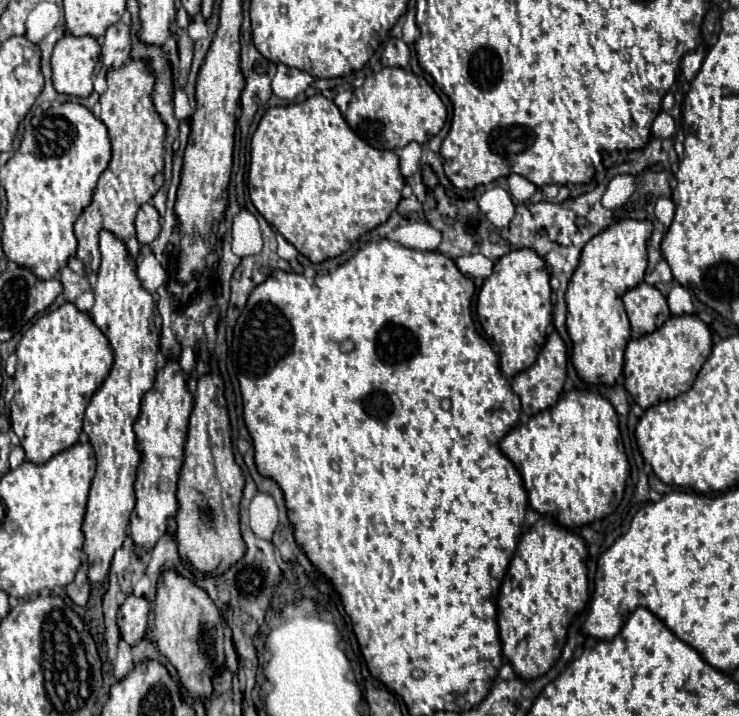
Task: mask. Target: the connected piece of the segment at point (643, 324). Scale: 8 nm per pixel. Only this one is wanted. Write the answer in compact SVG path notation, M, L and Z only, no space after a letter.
M645 282L629 290L623 296L623 304L635 336L655 332L657 328L661 328L661 324L671 318L665 296L655 286L649 286Z

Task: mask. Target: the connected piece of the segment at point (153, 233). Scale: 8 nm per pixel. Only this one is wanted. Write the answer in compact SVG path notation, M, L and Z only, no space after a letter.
M145 202L137 210L135 226L137 226L137 240L139 240L139 244L151 244L159 236L159 230L161 230L159 212L155 210L153 204Z

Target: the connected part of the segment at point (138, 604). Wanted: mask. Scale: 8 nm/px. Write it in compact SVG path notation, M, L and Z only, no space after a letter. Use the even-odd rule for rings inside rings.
M127 596L123 606L119 608L119 612L117 612L117 626L119 626L121 638L129 646L135 646L145 636L149 610L151 610L151 604L143 596L141 598Z

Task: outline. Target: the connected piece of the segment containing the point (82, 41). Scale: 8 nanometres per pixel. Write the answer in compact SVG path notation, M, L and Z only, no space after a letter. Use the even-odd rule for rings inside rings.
M65 34L51 54L53 84L61 94L87 98L93 92L93 78L99 72L101 46L93 36Z

